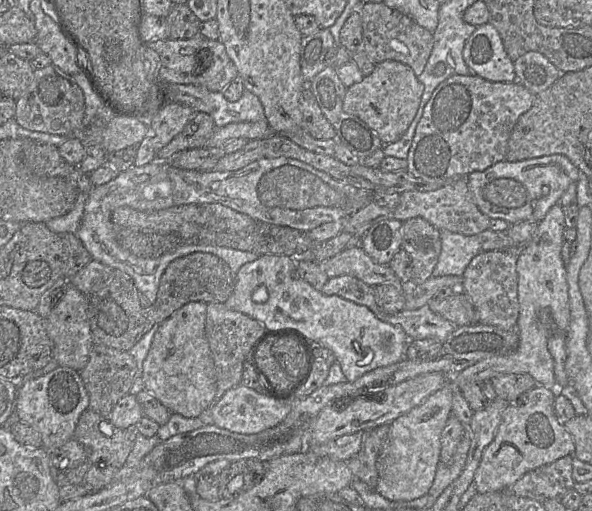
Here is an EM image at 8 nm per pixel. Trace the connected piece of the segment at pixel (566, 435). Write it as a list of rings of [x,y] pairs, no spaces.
[[[537,385],[505,410],[495,436],[483,451],[475,472],[473,484],[477,493],[507,490],[529,471],[573,455],[575,445],[572,436],[554,412],[556,392],[557,389]]]

